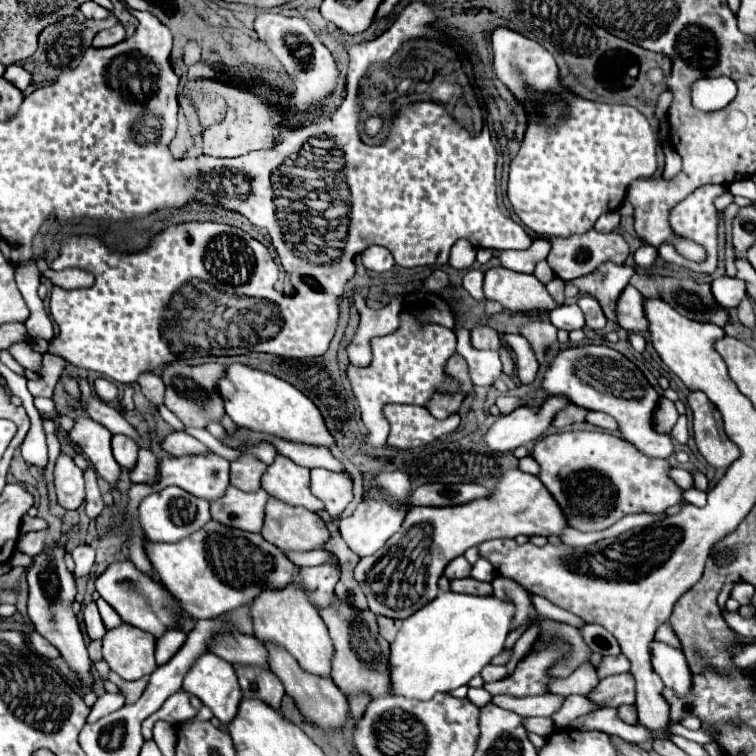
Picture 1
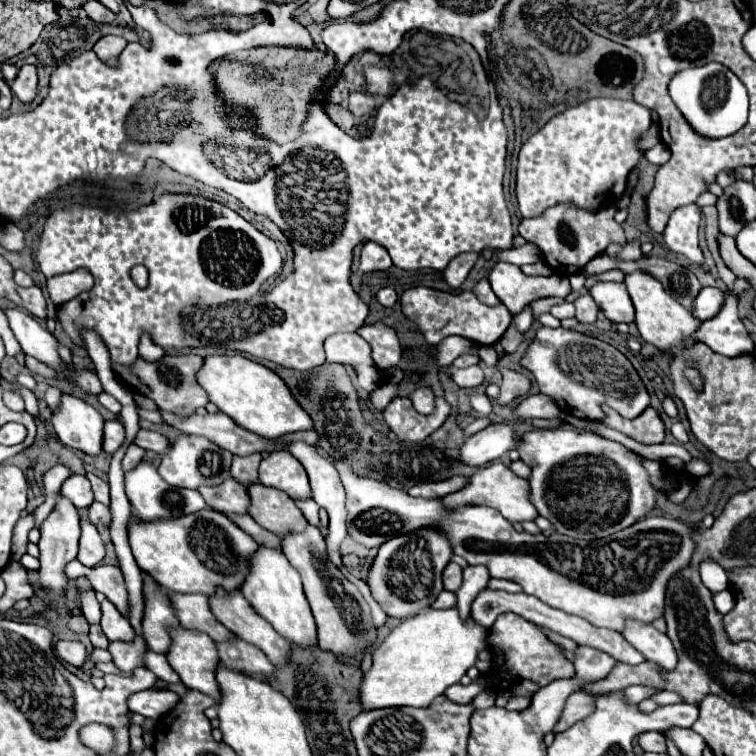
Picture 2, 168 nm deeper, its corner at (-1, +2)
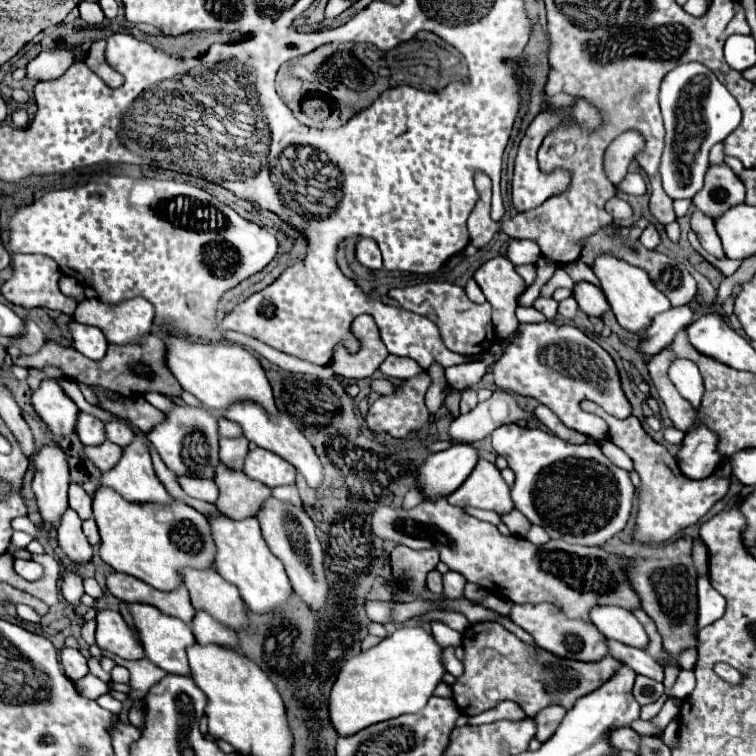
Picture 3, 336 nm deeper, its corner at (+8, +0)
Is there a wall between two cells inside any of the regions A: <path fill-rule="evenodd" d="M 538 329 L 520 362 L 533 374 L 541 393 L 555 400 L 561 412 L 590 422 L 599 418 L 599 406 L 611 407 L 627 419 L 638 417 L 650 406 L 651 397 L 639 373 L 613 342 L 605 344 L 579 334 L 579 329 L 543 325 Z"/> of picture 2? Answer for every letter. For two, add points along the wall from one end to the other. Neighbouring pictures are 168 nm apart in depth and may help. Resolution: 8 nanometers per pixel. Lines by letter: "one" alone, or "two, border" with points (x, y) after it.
A: one

